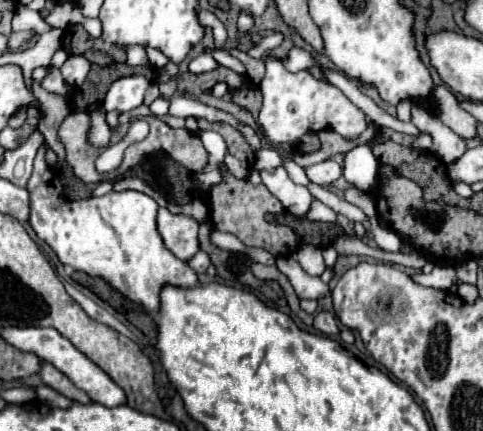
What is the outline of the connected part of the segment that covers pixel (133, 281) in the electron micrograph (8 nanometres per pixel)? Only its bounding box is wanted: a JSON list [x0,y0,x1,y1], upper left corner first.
[27,145,197,313]

